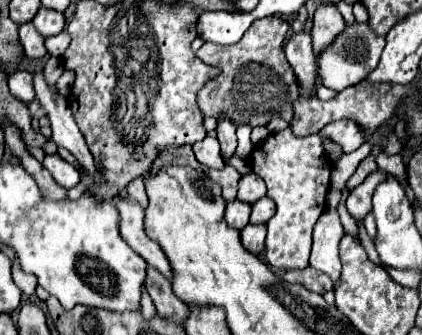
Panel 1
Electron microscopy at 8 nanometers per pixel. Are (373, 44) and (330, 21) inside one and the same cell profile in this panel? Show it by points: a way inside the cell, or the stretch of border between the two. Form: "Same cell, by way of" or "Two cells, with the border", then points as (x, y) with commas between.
Two cells, with the border (317, 59), (344, 32), (347, 25)

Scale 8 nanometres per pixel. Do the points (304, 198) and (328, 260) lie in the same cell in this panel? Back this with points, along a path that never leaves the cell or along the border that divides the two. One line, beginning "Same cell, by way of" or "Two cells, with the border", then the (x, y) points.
Two cells, with the border (309, 265), (313, 244), (313, 229), (318, 218), (326, 209)

